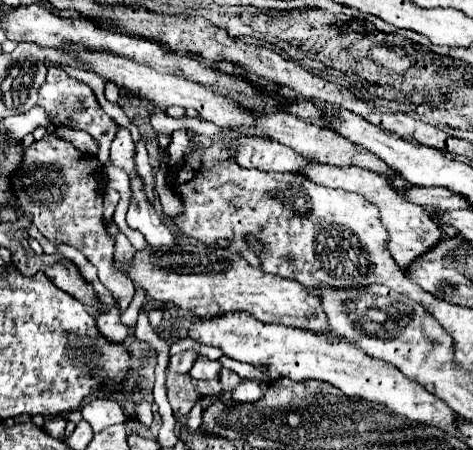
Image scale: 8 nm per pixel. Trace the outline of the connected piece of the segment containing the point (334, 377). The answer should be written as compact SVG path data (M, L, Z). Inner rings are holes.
M228 313L214 321L194 319L190 323L190 337L204 345L222 349L224 355L230 359L252 365L268 365L268 375L272 379L280 379L280 377L290 377L294 381L320 379L342 389L342 393L346 395L358 395L368 401L382 403L410 421L434 425L444 429L446 433L456 433L456 425L454 425L456 415L450 407L444 405L442 399L428 393L420 383L406 379L394 365L372 359L362 349L346 341L330 343L316 333L284 327L284 325L266 325L246 313Z

